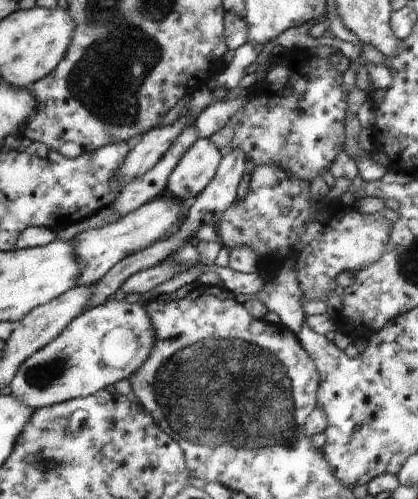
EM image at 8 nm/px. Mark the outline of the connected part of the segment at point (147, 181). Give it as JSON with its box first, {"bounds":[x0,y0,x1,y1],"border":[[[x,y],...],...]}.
{"bounds":[111,125,199,216],"border":[[[187,125],[153,169],[149,169],[141,179],[135,179],[123,187],[121,195],[111,205],[113,211],[124,216],[153,198],[163,195],[169,175],[173,173],[173,169],[181,161],[183,154],[197,139],[199,135],[196,126]]]}

